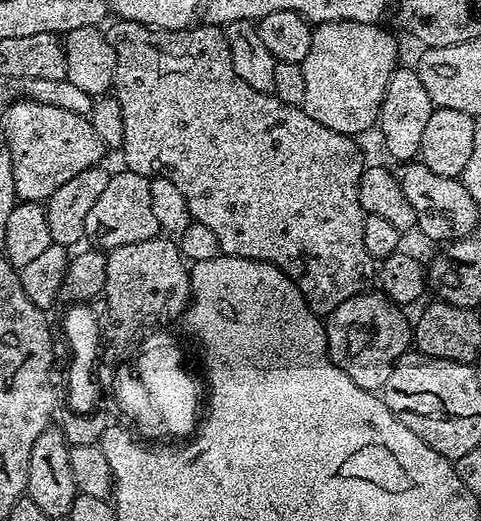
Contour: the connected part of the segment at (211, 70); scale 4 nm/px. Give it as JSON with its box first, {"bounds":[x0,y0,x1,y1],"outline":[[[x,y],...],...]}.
{"bounds":[106,19,374,317],"outline":[[[116,19],[106,34],[112,40],[112,48],[116,54],[116,82],[114,97],[122,109],[122,129],[124,130],[123,166],[129,171],[145,177],[155,177],[174,181],[174,185],[186,197],[186,205],[190,209],[195,222],[206,225],[206,229],[218,237],[221,252],[243,259],[257,259],[263,263],[274,265],[300,292],[315,315],[327,317],[342,301],[355,295],[365,294],[369,290],[368,282],[374,279],[374,261],[370,253],[366,253],[366,245],[362,242],[362,221],[364,210],[358,201],[358,185],[366,166],[366,160],[360,156],[356,148],[357,140],[350,135],[334,133],[334,129],[326,129],[314,117],[310,117],[303,107],[291,107],[280,100],[277,95],[258,89],[250,89],[238,73],[234,73],[234,61],[230,61],[230,45],[225,28],[220,25],[193,25],[187,31],[157,31],[134,21]]]}

